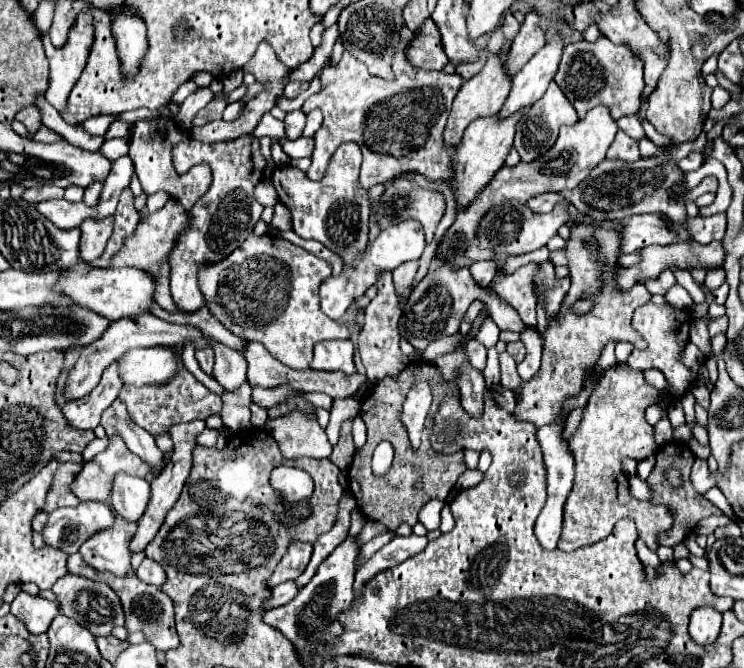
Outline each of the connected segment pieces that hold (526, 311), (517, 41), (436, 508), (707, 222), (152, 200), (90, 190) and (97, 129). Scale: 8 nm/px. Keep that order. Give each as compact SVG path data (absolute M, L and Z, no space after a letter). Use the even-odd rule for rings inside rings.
M530 262L520 270L516 270L514 274L508 274L504 278L496 276L490 284L490 288L504 302L508 302L518 312L524 324L531 328L537 326L536 296L532 286L534 272L536 272L536 264Z
M530 10L526 14L526 20L514 38L514 44L504 60L504 70L508 76L514 76L542 46L546 44L546 36L538 24L536 10Z
M430 500L422 512L420 512L420 522L426 526L426 530L436 530L440 526L440 510L446 506L446 502L440 500Z
M714 214L710 218L688 216L686 228L690 232L690 238L698 244L710 244L712 240L722 240L726 232L726 214Z
M156 192L156 194L152 194L152 196L148 196L148 202L146 202L146 208L148 208L148 212L156 212L156 210L160 210L166 202L168 202L168 192Z
M92 182L90 186L86 186L84 188L84 202L86 204L96 204L100 190L102 190L102 182Z
M108 114L108 116L96 116L96 118L90 118L90 120L86 120L82 126L90 132L90 134L106 134L106 130L108 130L108 126L114 122L114 120L118 120L120 116L118 114Z

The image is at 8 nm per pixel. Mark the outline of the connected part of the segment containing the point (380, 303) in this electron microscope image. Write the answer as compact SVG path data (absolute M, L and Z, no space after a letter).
M384 272L378 281L378 286L376 286L378 294L364 310L364 324L362 324L360 336L358 336L358 352L360 352L362 364L366 368L366 376L370 382L378 382L386 376L396 376L408 364L408 358L398 348L400 308L398 308L398 296L396 296L396 290L392 284L392 272Z

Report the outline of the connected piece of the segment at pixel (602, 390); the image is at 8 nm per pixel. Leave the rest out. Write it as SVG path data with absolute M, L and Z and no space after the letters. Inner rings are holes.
M616 364L600 376L582 412L580 426L570 438L570 450L576 458L576 478L564 504L562 534L556 546L558 550L570 552L586 544L596 544L612 532L620 518L626 516L636 522L638 536L648 544L648 548L652 552L658 548L656 534L670 528L672 516L666 506L654 506L650 502L630 498L628 478L620 472L622 458L644 460L658 450L658 444L654 442L654 428L644 420L644 408L654 404L656 396L658 390L644 380L642 370L628 368L626 364ZM618 478L622 478L622 484Z

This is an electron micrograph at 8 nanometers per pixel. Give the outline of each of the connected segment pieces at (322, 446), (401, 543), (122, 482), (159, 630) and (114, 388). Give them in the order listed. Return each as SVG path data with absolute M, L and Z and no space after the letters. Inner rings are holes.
M292 411L298 414L292 416L282 416L276 422L266 422L266 430L270 430L272 438L278 442L280 452L284 458L300 458L300 456L310 456L310 458L328 458L332 454L332 446L326 438L326 432L320 428L318 422L306 420L305 414L300 411Z
M412 533L409 536L396 535L392 542L384 545L378 552L374 554L374 558L370 558L356 574L356 584L354 584L354 592L358 598L358 592L362 588L362 584L366 584L364 576L374 576L376 572L394 567L408 558L415 556L418 552L422 552L428 544L426 536L418 536Z
M118 472L114 476L110 502L122 518L136 522L138 516L142 516L142 512L146 510L148 500L150 500L150 484L144 478L136 478L124 472Z
M74 554L68 558L68 572L70 574L78 574L78 576L86 576L90 580L98 580L98 582L106 582L122 600L122 608L126 614L126 630L128 630L128 642L138 644L138 642L150 642L156 650L172 650L178 646L178 634L174 628L174 608L172 608L172 600L156 586L144 584L142 580L138 580L136 576L114 576L110 572L96 572L92 566L88 566L84 562L84 558L80 554Z
M116 362L104 370L100 384L82 400L74 400L74 404L64 404L62 414L70 428L74 430L94 430L100 424L102 412L118 398L122 388L122 380L118 376Z

